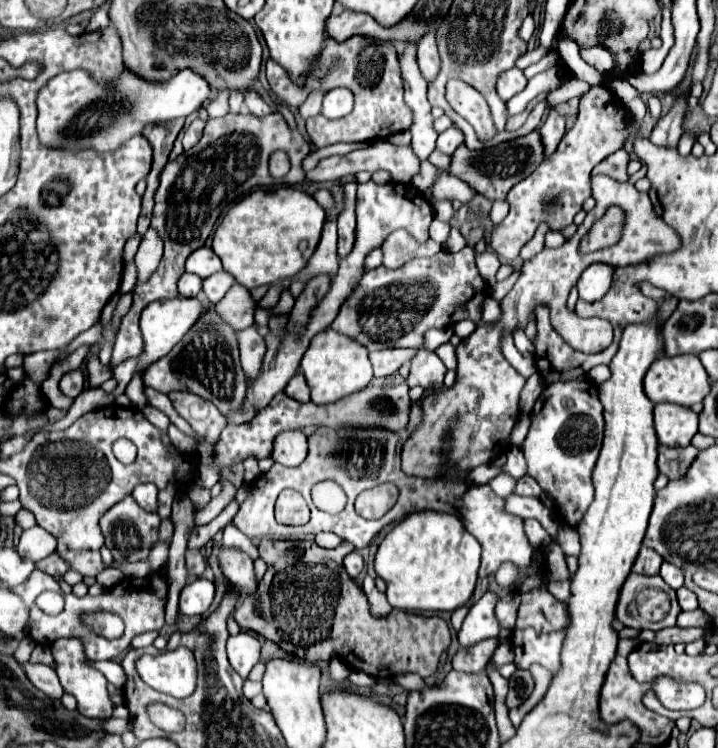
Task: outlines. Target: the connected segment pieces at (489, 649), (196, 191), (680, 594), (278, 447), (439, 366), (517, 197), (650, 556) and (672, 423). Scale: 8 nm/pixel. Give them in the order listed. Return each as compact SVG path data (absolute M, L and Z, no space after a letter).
M487 638L485 642L479 642L473 648L459 648L453 658L453 668L461 672L481 672L485 670L485 664L491 660L497 646L497 638Z
M275 112L261 118L251 114L227 114L223 118L209 120L199 144L165 166L159 190L155 192L151 218L151 228L157 230L165 244L165 254L149 282L133 292L133 304L121 322L111 366L143 352L143 338L139 330L141 310L153 300L177 296L177 278L185 272L187 256L205 244L221 210L229 204L229 196L241 196L255 186L273 184L267 164L275 150L285 150L289 154L291 167L283 182L289 186L299 184L305 178L301 162L311 152L311 144L301 132L291 130L285 118Z
M681 586L677 590L677 600L679 600L679 606L683 610L695 610L697 608L697 596L689 588L685 588L685 586Z
M285 430L273 442L271 458L283 466L299 466L307 456L307 436L301 430Z
M417 350L411 360L411 374L407 378L409 386L423 386L425 390L441 390L443 376L447 368L431 350Z
M593 86L579 104L579 114L571 130L565 132L565 138L557 146L557 150L525 180L515 184L509 190L507 202L511 210L507 218L493 228L491 234L491 250L503 260L513 262L519 256L519 250L533 238L537 226L547 222L551 230L561 230L573 224L573 216L583 208L583 202L591 196L591 170L603 158L623 148L631 130L627 130L629 114L623 102L613 98L605 86Z
M643 546L643 548L639 550L639 556L637 556L635 564L633 564L633 572L635 572L635 574L645 574L645 576L659 574L661 562L663 562L663 558L661 558L657 552L653 552L653 550L649 550L649 548Z
M657 404L655 430L663 446L689 446L697 434L697 412L679 404Z

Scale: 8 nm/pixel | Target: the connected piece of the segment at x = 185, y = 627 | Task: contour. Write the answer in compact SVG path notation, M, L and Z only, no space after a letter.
M183 614L177 616L177 628L179 628L181 632L191 632L199 622L201 622L200 616L188 617Z

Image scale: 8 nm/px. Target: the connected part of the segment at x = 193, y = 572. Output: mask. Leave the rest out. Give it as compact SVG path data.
M187 548L187 552L185 552L185 566L187 566L189 578L199 578L207 564L205 564L205 558L203 558L203 554L199 550L189 550Z

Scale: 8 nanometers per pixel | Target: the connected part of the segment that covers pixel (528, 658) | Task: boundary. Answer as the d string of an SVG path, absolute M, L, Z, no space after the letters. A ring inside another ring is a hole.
M533 628L521 632L521 638L515 642L515 666L529 668L533 662L545 666L551 674L559 670L559 654L563 646L565 632L541 634Z

